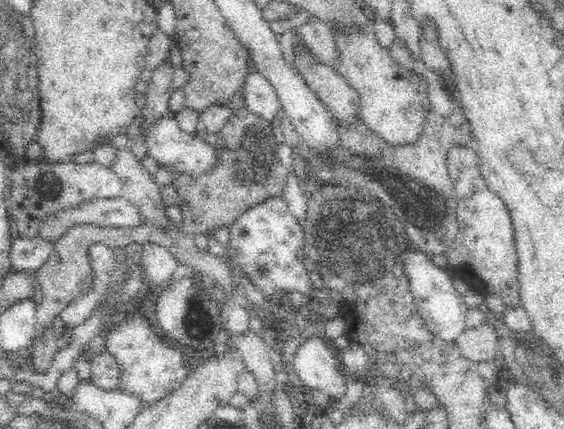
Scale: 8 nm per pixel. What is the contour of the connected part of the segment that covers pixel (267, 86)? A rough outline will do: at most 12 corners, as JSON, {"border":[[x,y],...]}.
{"border":[[250,71],[244,85],[246,106],[268,121],[280,104],[274,85]]}

